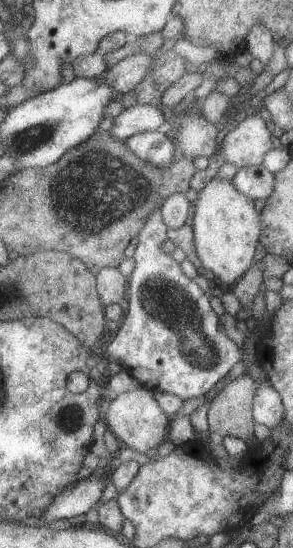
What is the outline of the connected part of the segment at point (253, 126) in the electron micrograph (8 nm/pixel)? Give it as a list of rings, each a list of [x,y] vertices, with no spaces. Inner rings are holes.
[[[254,113],[239,121],[232,130],[224,131],[221,136],[220,150],[225,162],[240,167],[260,165],[263,156],[273,146],[271,132],[266,129],[265,121]]]

